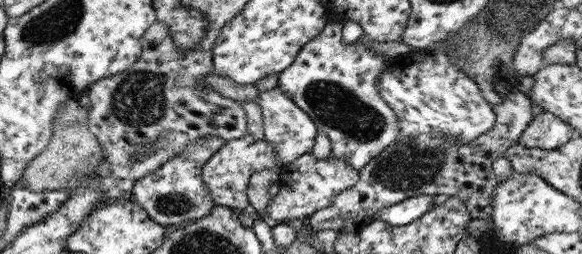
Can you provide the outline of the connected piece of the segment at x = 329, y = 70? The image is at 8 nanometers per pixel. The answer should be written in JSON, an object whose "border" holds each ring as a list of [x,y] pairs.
{"border":[[[327,22],[325,28],[301,48],[293,64],[280,72],[278,86],[330,139],[332,154],[359,172],[383,150],[395,145],[401,128],[397,114],[377,90],[381,73],[393,59],[369,50],[365,36],[350,44],[343,43],[343,24]]]}

